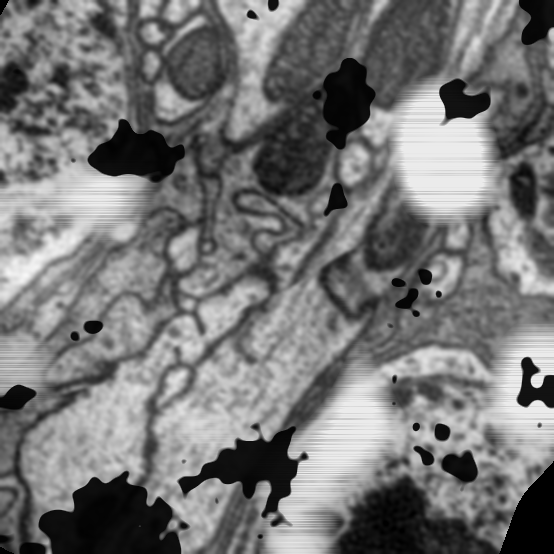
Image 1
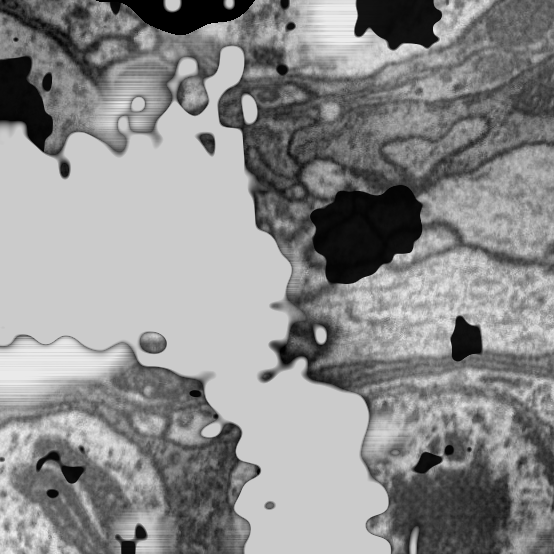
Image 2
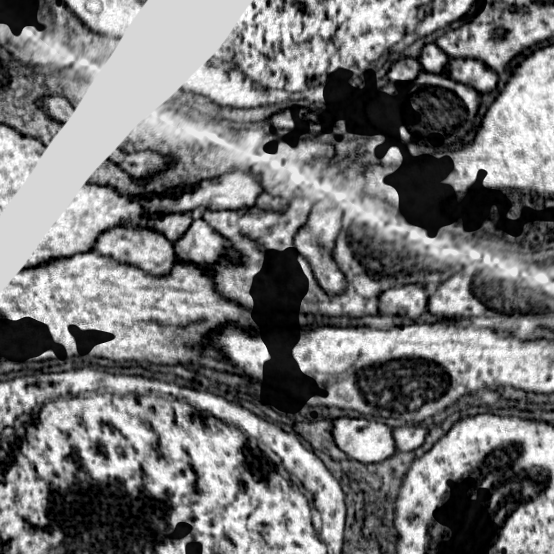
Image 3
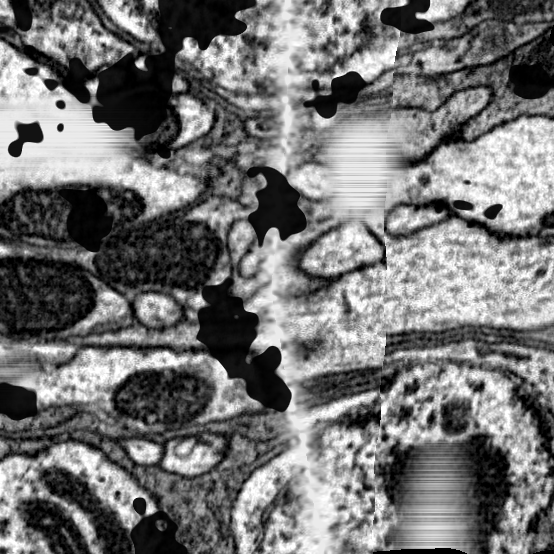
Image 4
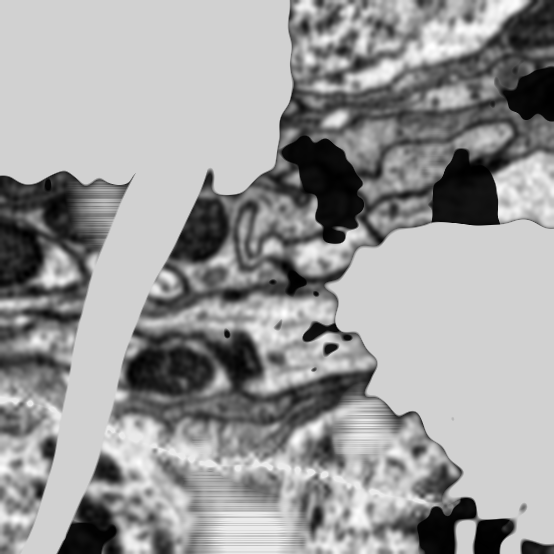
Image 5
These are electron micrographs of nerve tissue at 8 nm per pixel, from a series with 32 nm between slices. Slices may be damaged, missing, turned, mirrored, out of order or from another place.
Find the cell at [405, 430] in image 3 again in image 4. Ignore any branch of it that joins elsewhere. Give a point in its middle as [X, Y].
[143, 451]

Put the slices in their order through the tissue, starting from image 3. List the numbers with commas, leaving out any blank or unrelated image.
3, 2, 4, 1, 5

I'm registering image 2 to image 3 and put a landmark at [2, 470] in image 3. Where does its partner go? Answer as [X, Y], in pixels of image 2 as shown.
[553, 465]

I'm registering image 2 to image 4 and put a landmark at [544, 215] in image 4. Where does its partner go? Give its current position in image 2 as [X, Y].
[545, 244]

